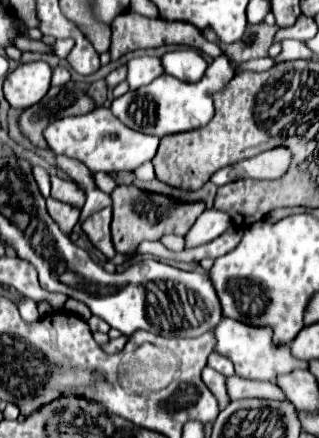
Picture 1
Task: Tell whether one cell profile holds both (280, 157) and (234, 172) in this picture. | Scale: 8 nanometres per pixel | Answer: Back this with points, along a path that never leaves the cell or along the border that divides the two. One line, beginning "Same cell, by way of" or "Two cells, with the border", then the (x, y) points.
Same cell, by way of (257, 166)

